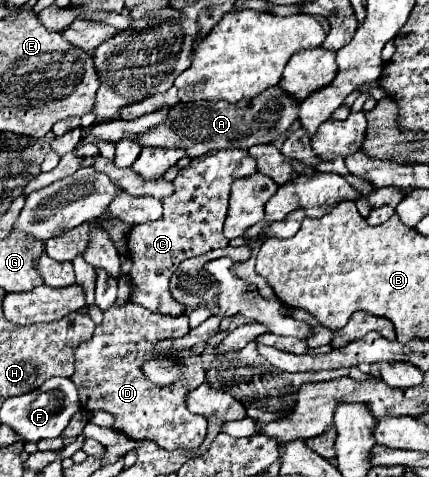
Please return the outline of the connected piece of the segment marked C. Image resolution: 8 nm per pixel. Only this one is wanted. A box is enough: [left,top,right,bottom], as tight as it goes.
[128,148,256,316]

